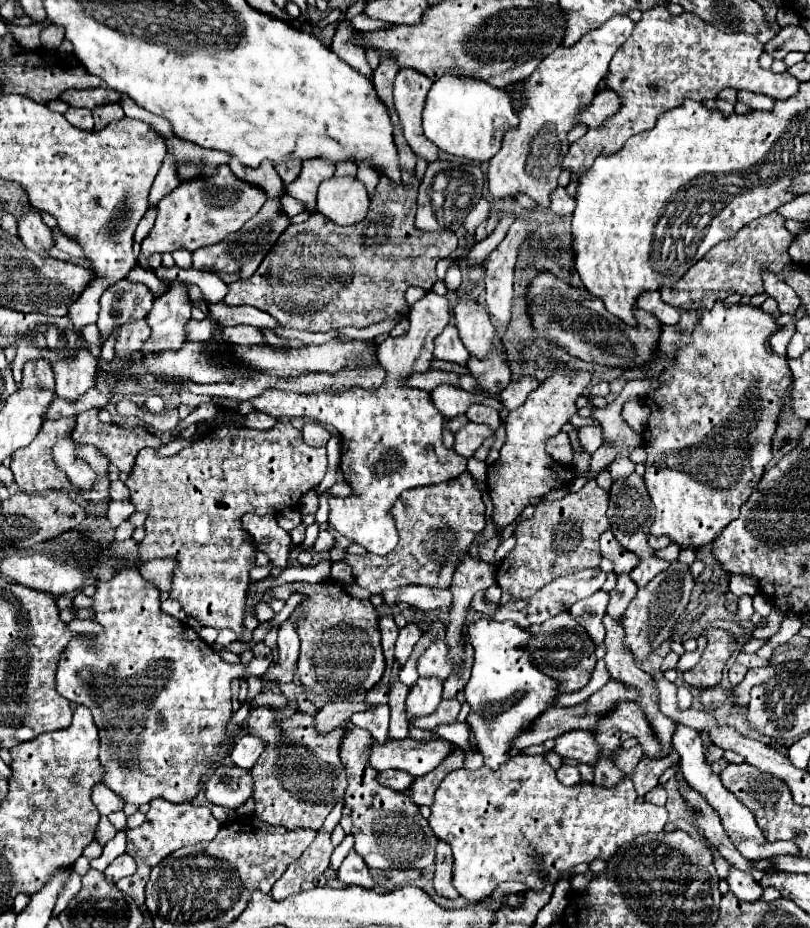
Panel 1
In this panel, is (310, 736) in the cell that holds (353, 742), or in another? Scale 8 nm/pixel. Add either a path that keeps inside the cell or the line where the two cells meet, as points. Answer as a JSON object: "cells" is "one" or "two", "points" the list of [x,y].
{"cells":"two","points":[[344,798],[347,789],[347,775],[342,760],[340,759],[339,748],[341,747],[343,736],[346,736],[347,732],[351,731],[352,726]]}

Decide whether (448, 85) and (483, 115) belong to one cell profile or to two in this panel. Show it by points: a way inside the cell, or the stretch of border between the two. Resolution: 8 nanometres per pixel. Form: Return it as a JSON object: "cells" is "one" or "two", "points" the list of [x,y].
{"cells":"one","points":[[469,104]]}

